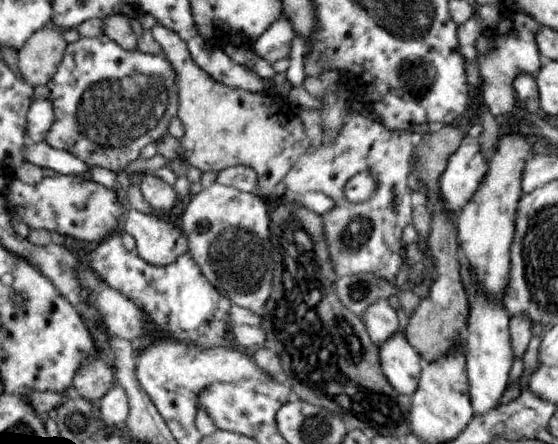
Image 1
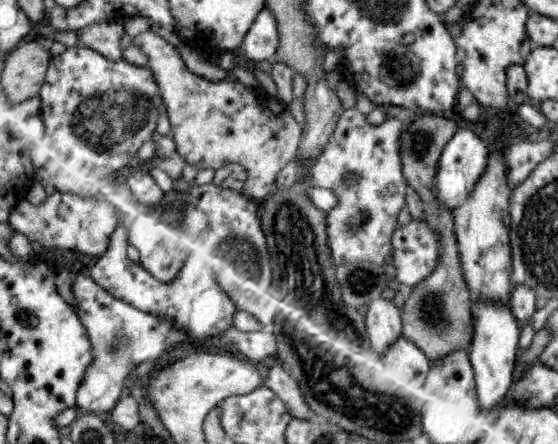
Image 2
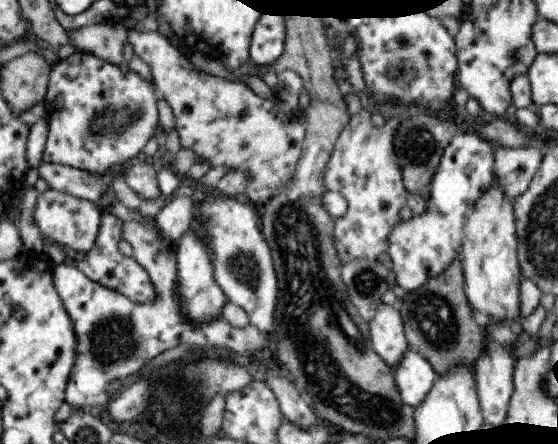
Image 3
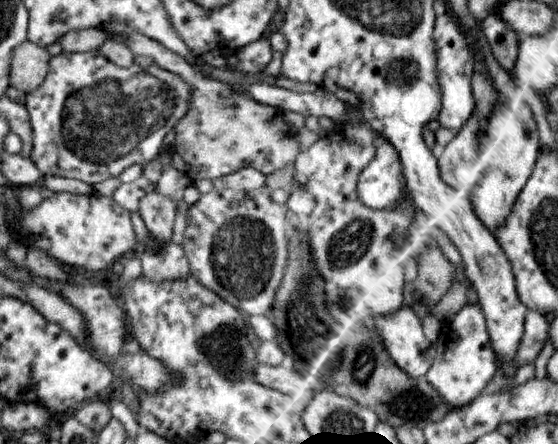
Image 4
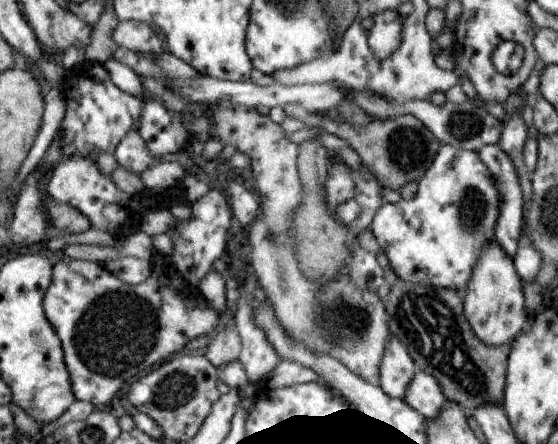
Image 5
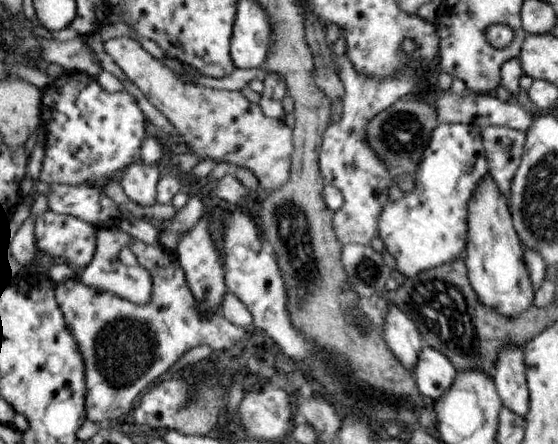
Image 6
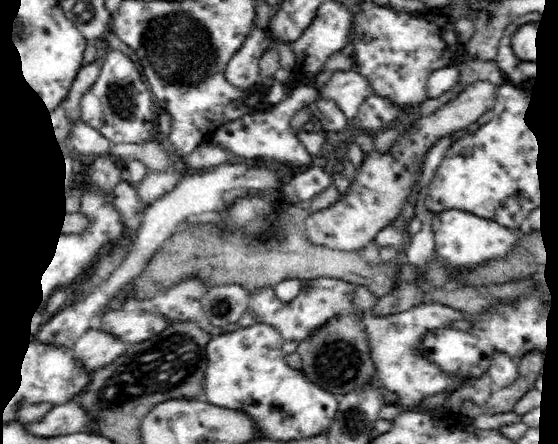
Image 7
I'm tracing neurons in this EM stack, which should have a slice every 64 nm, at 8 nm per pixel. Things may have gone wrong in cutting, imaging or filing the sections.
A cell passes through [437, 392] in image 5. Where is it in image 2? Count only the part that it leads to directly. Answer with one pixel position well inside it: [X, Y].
[407, 368]

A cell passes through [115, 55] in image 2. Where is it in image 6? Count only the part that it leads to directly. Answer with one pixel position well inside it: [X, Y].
[74, 56]

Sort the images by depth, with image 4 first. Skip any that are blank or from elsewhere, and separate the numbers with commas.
4, 1, 2, 3, 6, 7, 5

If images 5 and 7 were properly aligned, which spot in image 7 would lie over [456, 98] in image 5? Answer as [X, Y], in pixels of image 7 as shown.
[383, 413]

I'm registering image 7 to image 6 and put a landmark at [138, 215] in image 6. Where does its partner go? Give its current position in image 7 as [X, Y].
[305, 84]

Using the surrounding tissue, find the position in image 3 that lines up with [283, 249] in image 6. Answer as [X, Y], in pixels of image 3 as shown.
[282, 253]

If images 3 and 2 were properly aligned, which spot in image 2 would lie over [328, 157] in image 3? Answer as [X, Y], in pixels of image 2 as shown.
[324, 154]

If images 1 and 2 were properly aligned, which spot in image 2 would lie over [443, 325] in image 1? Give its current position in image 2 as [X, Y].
[445, 313]

